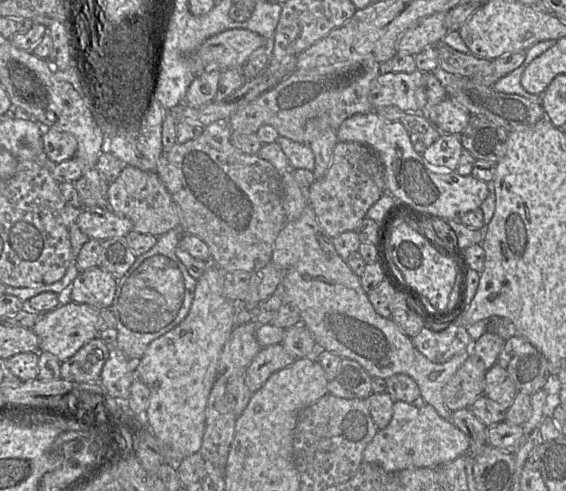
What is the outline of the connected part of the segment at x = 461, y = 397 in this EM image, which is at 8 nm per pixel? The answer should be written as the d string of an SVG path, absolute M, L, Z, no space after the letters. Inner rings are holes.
M470 353L454 377L443 388L443 397L450 412L469 407L484 396L485 374L483 364Z

